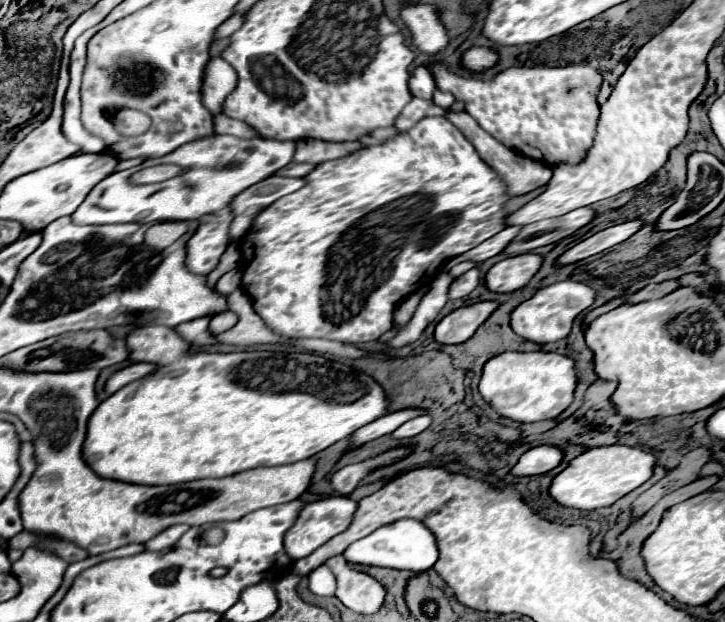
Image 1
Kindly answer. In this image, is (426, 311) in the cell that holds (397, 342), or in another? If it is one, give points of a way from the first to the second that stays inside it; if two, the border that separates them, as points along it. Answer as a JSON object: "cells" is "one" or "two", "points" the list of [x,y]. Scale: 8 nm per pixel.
{"cells":"one","points":[[413,329]]}

